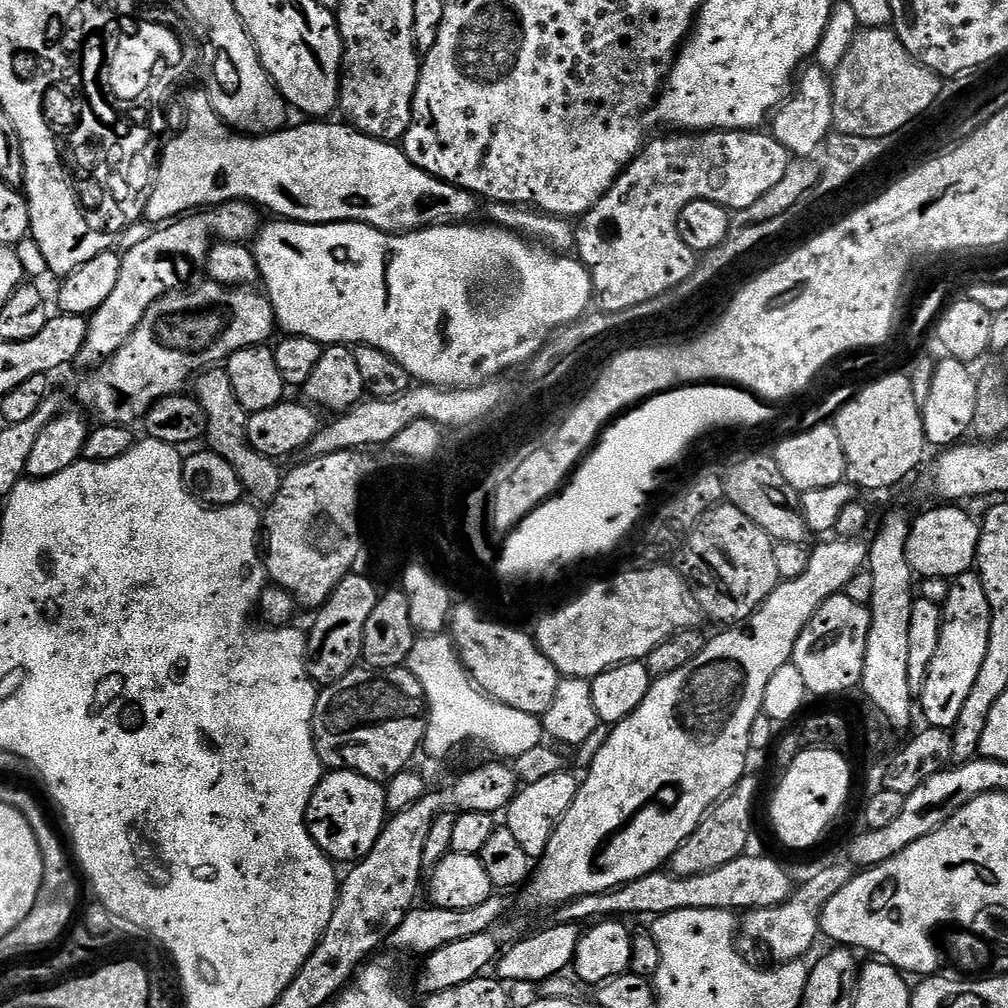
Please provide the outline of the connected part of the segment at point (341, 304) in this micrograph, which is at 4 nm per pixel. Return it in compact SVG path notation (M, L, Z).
M276 218L271 221L273 224L265 223L261 227L255 241L254 251L256 253L256 261L258 262L258 270L260 271L260 280L262 281L263 291L266 293L268 301L272 304L272 309L276 315L276 326L281 333L289 336L301 336L302 338L310 338L317 340L320 345L327 346L330 344L346 344L355 346L357 344L365 344L366 346L374 346L378 350L382 350L386 354L390 354L390 358L394 358L394 362L401 364L406 371L411 374L413 381L420 384L435 384L438 388L473 388L478 384L484 384L491 381L499 372L504 372L507 368L516 368L527 365L540 348L543 347L551 335L553 329L558 329L564 325L570 325L589 311L588 303L591 305L594 300L594 289L592 286L592 279L588 273L588 269L580 263L579 259L568 256L551 256L544 248L535 248L535 243L529 242L523 235L519 235L513 231L508 231L506 228L499 226L489 226L487 228L484 224L476 224L477 222L453 222L450 224L433 224L430 228L419 228L416 232L401 232L393 234L390 232L383 232L377 228L370 227L369 224L300 224L296 220L286 220L283 218Z

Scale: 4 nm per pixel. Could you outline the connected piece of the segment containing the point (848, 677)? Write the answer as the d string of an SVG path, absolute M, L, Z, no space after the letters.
M843 594L832 596L813 614L794 646L790 661L798 666L802 682L806 682L813 697L836 696L861 683L871 621L872 613L865 605Z

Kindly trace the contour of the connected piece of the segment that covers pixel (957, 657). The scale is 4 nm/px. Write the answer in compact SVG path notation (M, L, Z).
M975 571L964 572L955 577L948 585L948 597L942 605L942 630L938 638L938 651L934 653L934 662L930 662L930 670L926 674L926 682L922 686L922 694L918 697L918 708L924 711L924 724L929 728L950 730L958 722L958 714L962 714L962 706L974 681L978 679L978 670L982 670L982 662L986 659L986 646L990 642L990 602L986 602L986 590L982 590L982 582Z

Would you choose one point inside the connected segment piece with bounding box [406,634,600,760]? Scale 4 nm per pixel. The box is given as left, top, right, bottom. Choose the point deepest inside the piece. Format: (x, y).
(458, 711)

